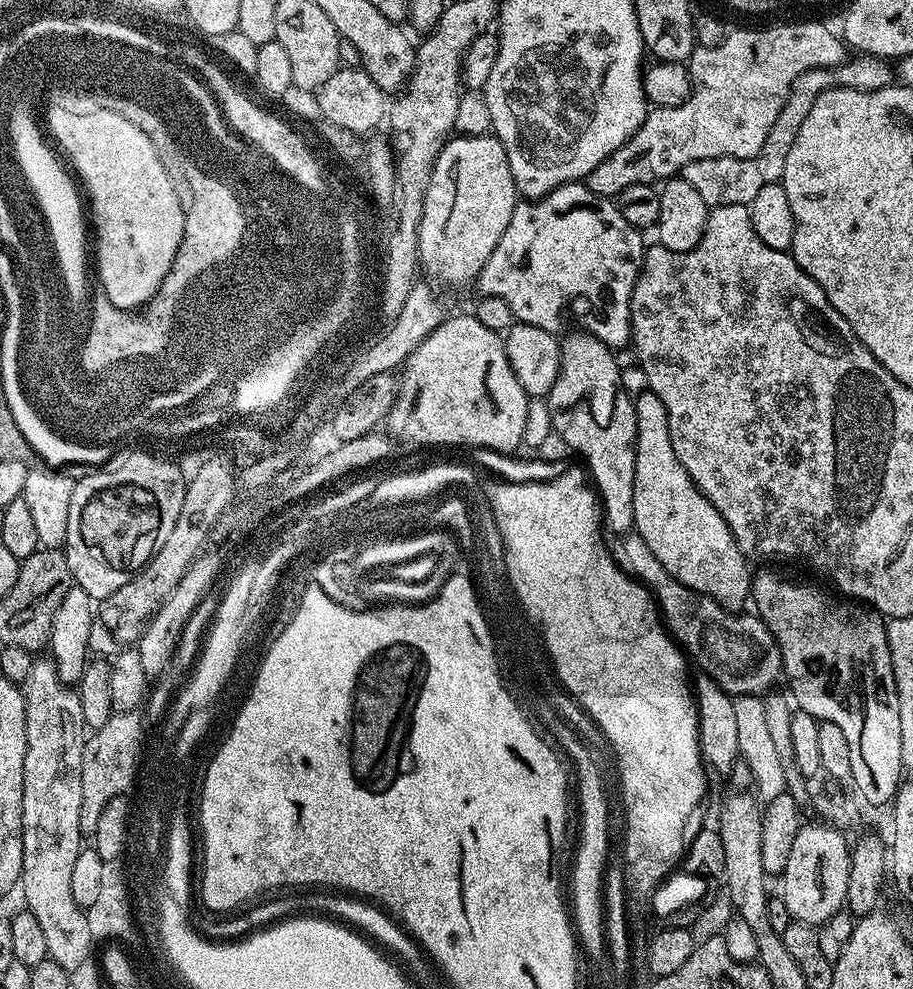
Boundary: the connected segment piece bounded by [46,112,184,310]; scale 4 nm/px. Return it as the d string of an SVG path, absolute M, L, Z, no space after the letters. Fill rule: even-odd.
M59 112L59 114L47 114L46 122L48 122L49 130L56 135L57 142L64 147L65 154L72 159L72 164L76 167L76 170L74 169L75 175L78 177L83 191L86 193L86 196L86 191L88 191L88 196L92 199L92 212L96 215L96 252L94 248L94 264L100 267L100 284L104 287L104 291L102 291L103 295L110 301L111 306L127 310L139 309L141 305L147 304L148 301L152 299L155 292L159 290L160 284L163 282L164 276L168 272L168 268L175 260L175 254L183 238L184 216L182 206L179 204L178 194L174 190L174 186L166 174L164 163L158 158L158 154L154 150L151 139L147 134L136 128L131 122L126 121L126 119L103 116L78 117L67 114L66 112Z

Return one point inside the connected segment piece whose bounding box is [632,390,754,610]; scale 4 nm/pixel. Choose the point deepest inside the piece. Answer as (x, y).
(685, 533)

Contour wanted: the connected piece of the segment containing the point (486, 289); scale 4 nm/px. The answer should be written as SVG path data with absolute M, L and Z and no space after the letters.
M584 182L563 184L555 188L550 194L541 196L538 200L525 199L523 202L517 203L514 214L510 218L510 226L506 226L506 234L502 234L502 238L498 238L498 246L494 246L494 254L490 254L490 258L486 258L486 266L482 266L480 275L476 277L474 284L475 287L480 287L479 295L481 297L493 296L494 298L502 298L510 306L510 310L519 323L538 326L542 330L556 334L559 333L560 323L567 316L573 316L580 323L577 325L583 331L590 333L594 338L598 338L608 348L619 350L624 343L627 345L632 338L630 302L632 301L640 267L644 264L644 253L646 251L644 236L645 233L641 229L630 226L630 222L626 222L626 218L622 218L620 207L609 197L594 194L594 190L590 190L587 183Z

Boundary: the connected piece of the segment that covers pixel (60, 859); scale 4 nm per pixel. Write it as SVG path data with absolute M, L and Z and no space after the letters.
M50 658L33 659L32 668L22 682L26 706L26 762L22 782L22 874L19 891L24 891L27 911L38 918L46 937L48 955L69 970L75 970L92 956L88 950L88 929L80 930L76 922L86 922L86 912L74 902L70 894L70 870L82 847L80 818L82 812L82 750L86 739L86 725L82 718L80 693L75 687L61 684L56 664Z

